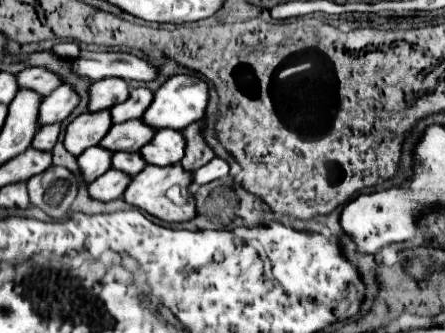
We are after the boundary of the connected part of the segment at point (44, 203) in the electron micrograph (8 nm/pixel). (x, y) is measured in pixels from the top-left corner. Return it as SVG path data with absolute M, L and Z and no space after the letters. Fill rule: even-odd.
M51 165L27 183L31 205L43 209L49 219L63 219L77 195L77 177L65 167Z

